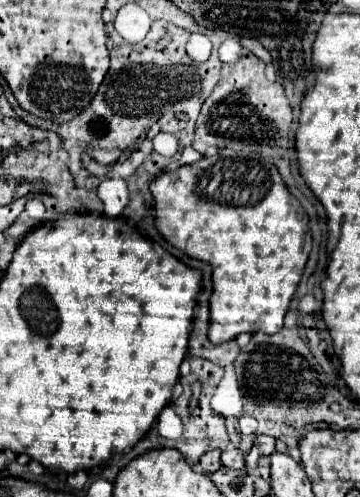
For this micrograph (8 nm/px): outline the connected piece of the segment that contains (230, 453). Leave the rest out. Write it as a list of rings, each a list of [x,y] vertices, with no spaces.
[[[228,447],[222,451],[222,465],[232,469],[244,469],[244,453],[236,447]]]

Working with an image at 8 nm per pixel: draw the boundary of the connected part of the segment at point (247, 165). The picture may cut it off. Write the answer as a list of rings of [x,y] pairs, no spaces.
[[[220,149],[214,157],[158,175],[150,183],[150,193],[154,197],[154,225],[158,233],[188,257],[212,265],[210,341],[226,343],[240,333],[278,333],[284,325],[290,299],[300,283],[312,237],[302,205],[282,183],[274,163],[258,155]]]

